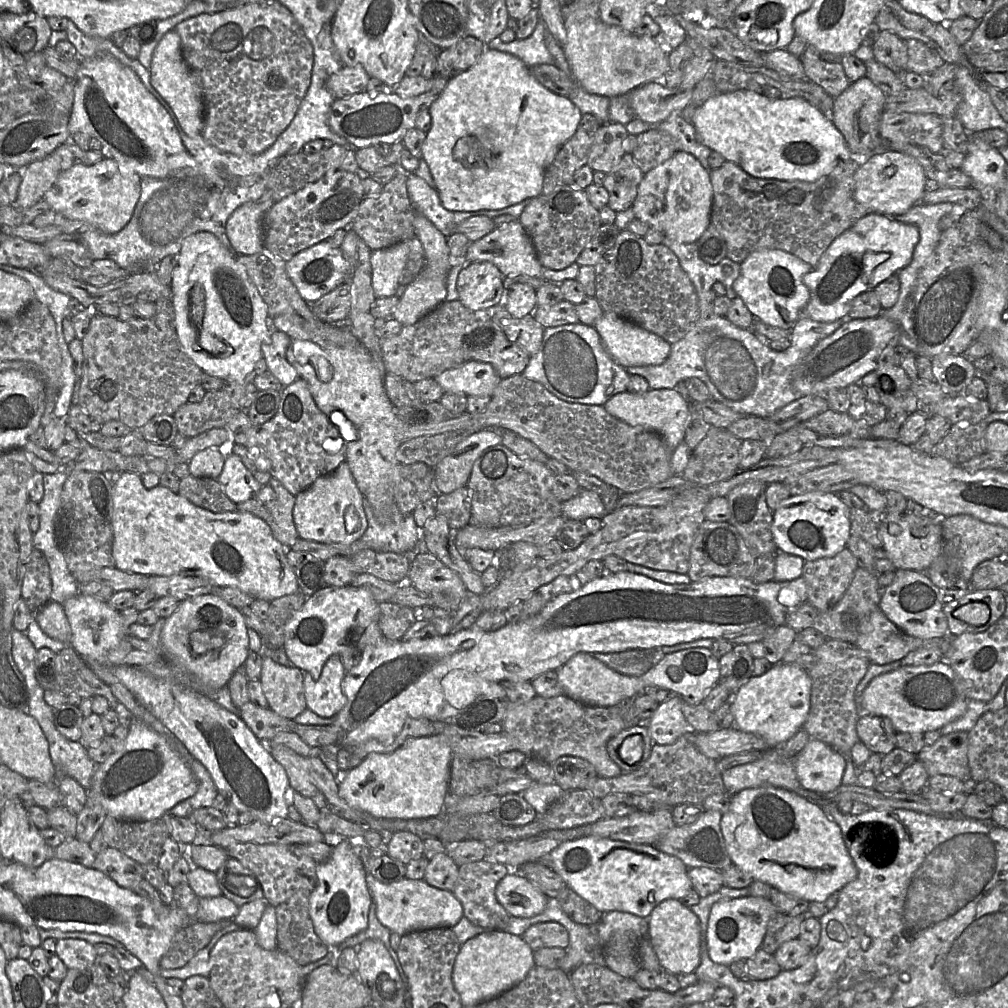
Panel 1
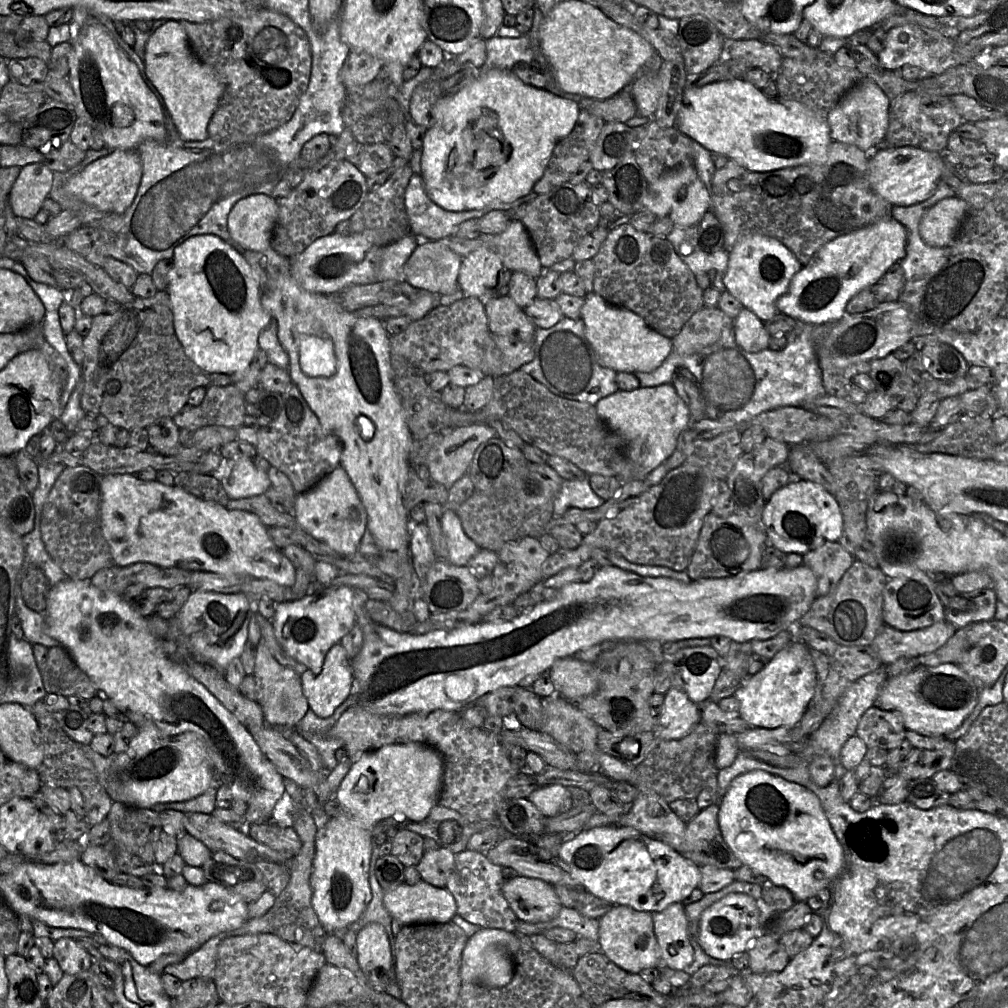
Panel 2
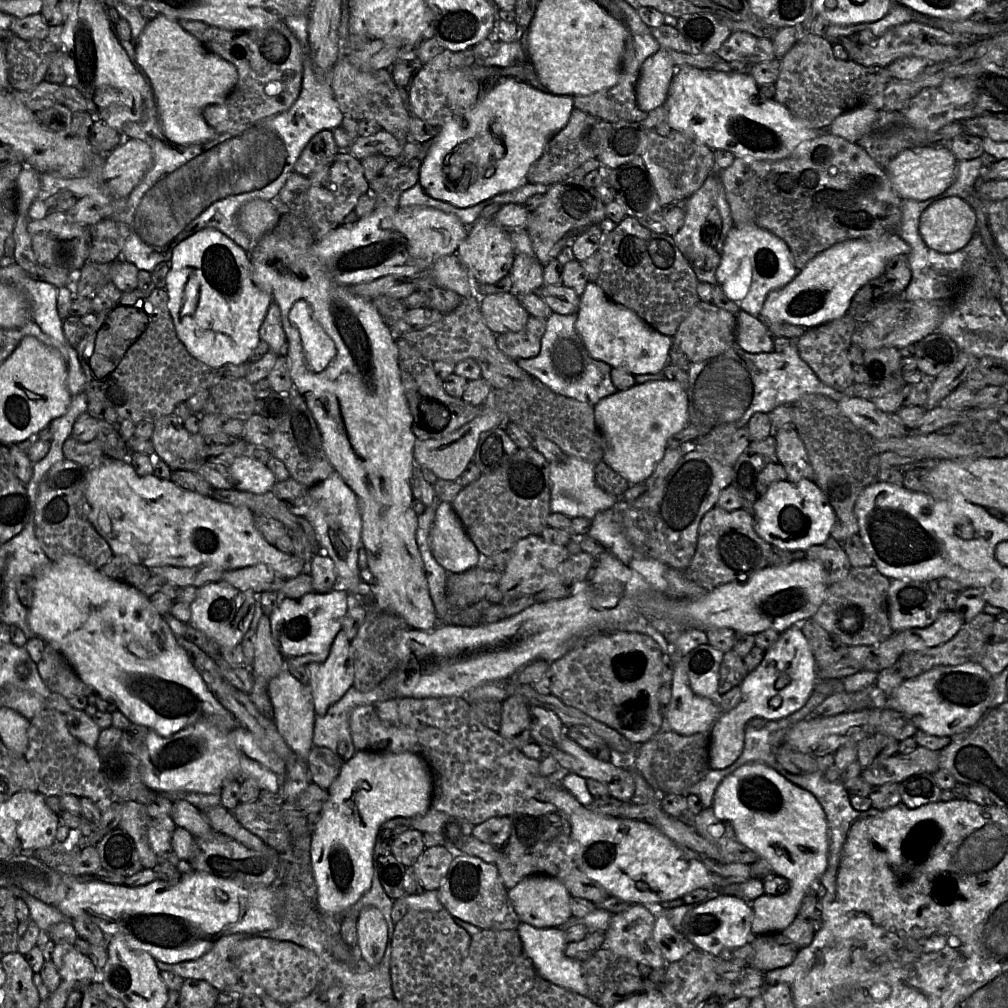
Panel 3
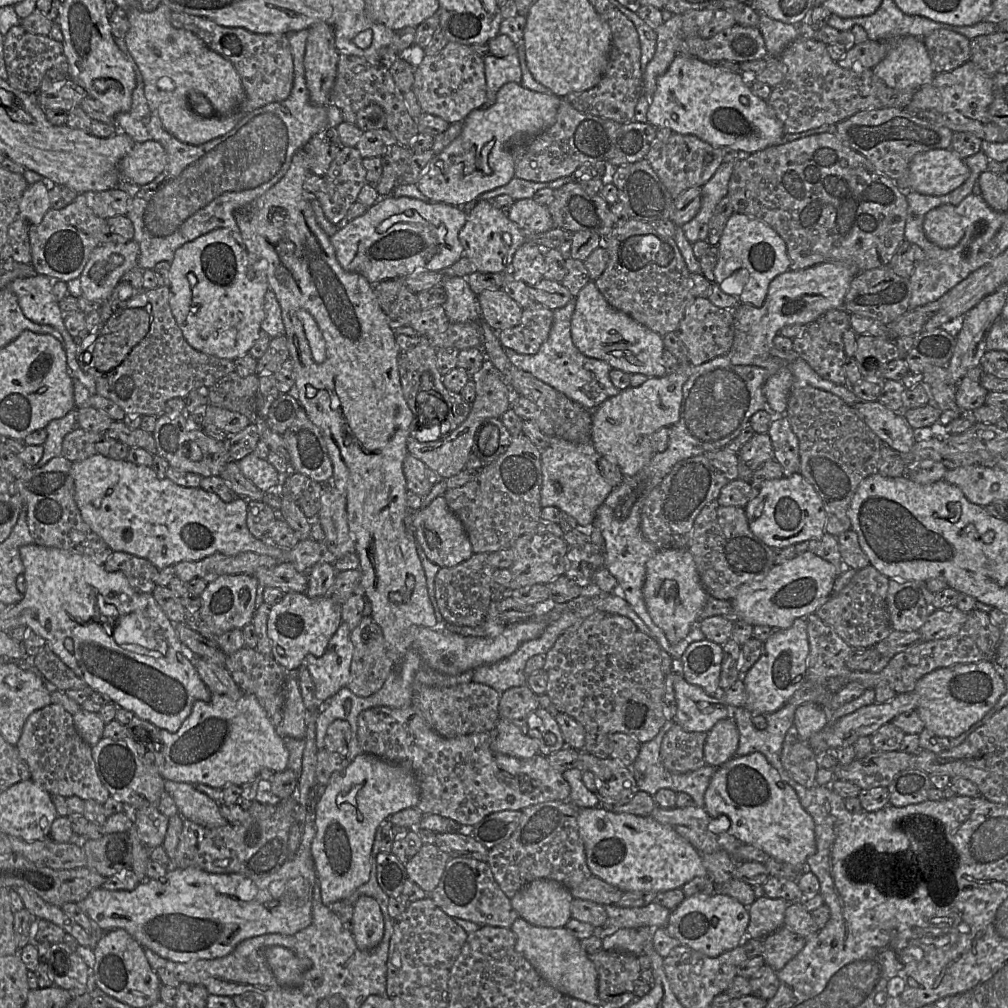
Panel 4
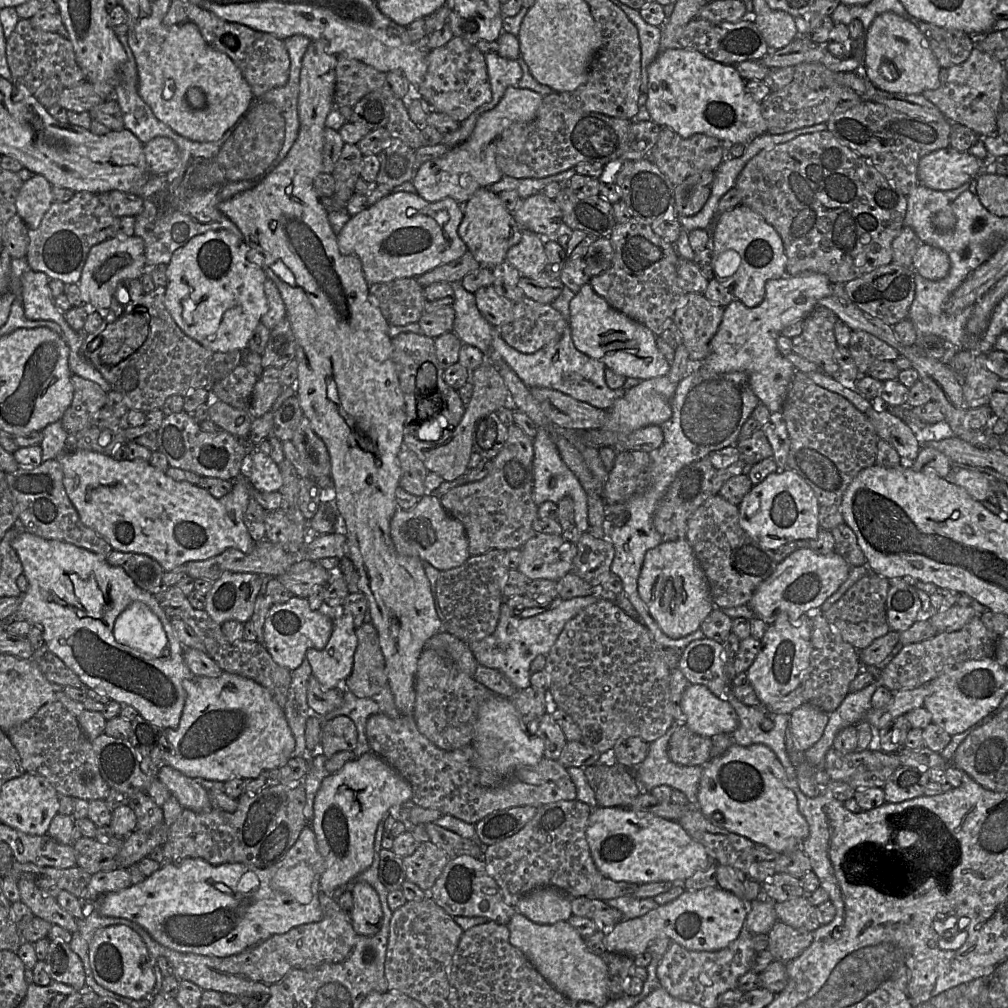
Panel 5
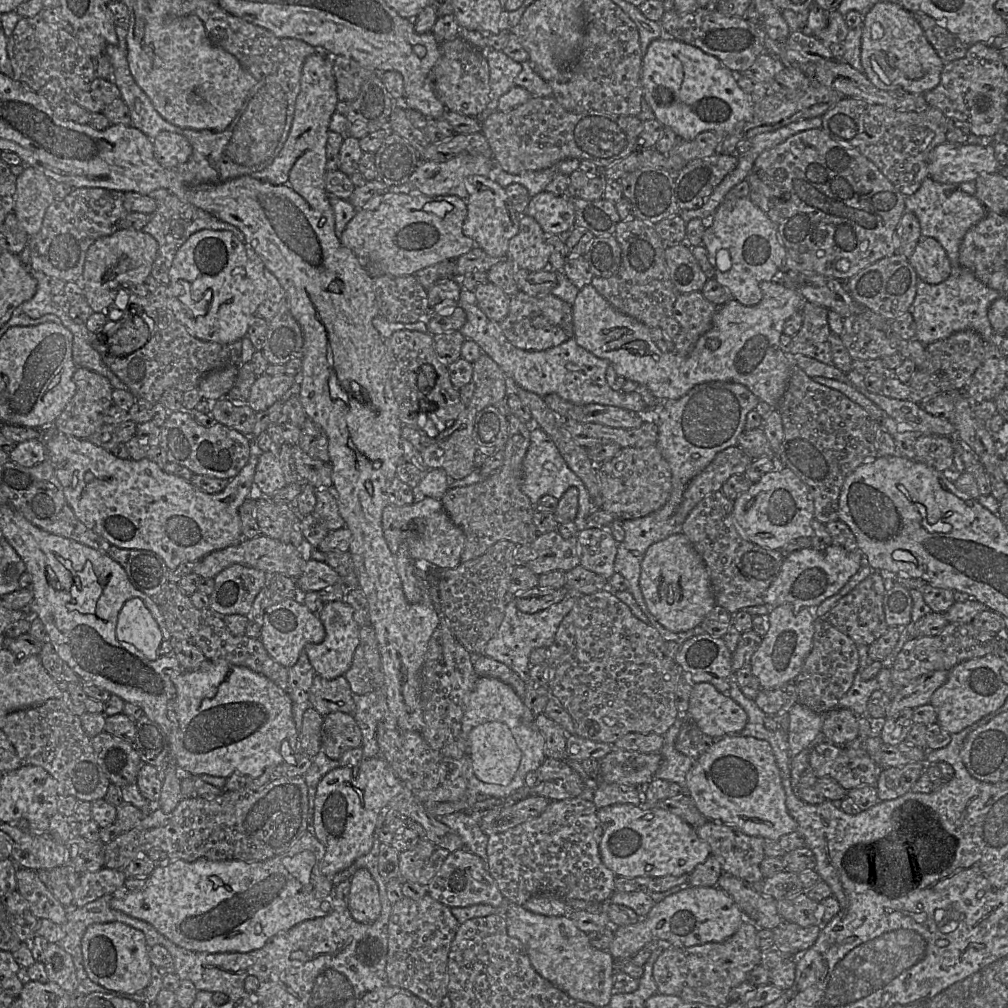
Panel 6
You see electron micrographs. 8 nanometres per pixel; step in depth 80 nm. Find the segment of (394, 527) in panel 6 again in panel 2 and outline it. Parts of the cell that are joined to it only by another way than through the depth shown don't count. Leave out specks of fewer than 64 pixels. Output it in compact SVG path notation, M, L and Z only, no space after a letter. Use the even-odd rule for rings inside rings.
M445 508L442 515L442 530L448 547L446 561L454 566L468 566L479 547L465 533L462 522L455 511Z

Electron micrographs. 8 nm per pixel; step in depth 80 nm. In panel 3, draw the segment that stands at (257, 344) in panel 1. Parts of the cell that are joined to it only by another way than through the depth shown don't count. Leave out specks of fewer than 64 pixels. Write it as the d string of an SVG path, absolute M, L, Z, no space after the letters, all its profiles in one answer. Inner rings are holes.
M216 229L200 231L173 249L166 291L176 333L193 357L214 368L248 361L260 341L259 330L272 298L254 283L253 267L246 251Z

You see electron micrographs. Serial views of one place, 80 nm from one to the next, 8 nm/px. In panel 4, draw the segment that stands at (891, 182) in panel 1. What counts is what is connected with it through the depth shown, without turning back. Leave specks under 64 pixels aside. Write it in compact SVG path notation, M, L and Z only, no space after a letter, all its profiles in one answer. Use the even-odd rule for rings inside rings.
M951 148L917 154L910 163L909 190L925 195L944 195L958 188L969 176L969 168Z

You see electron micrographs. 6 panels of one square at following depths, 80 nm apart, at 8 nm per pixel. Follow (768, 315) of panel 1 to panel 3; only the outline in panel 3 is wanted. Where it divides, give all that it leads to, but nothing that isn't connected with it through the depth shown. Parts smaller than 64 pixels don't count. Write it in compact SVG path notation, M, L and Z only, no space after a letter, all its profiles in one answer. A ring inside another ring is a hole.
M754 224L734 225L727 233L715 271L718 285L740 309L759 317L769 292L786 286L798 273L787 244Z

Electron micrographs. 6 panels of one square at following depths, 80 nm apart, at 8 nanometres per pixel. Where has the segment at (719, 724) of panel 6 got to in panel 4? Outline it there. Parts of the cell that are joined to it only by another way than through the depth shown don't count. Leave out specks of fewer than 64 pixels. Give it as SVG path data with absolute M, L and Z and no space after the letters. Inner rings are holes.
M674 659L675 701L674 721L688 732L708 732L721 719L731 716L731 709L720 697L714 697L700 686L687 682L680 659Z

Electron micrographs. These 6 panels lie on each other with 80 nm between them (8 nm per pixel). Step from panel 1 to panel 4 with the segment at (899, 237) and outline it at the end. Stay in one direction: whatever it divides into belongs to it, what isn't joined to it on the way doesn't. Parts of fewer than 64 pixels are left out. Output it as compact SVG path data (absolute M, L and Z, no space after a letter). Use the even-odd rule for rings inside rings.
M823 262L801 270L788 270L776 276L769 284L766 300L761 307L739 303L733 309L734 341L727 354L731 363L765 366L765 361L771 356L770 350L774 346L774 339L780 330L793 324L808 325L829 310L843 308L850 283L857 274L855 269L849 269L842 263Z

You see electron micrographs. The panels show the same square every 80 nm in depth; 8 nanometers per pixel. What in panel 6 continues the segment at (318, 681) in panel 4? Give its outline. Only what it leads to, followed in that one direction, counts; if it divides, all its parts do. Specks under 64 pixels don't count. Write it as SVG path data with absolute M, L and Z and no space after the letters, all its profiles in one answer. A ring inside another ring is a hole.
M344 601L325 603L319 616L325 629L325 638L321 643L305 646L311 665L316 675L325 679L334 679L345 675L350 669L356 648L360 643L360 626L354 620L354 610Z

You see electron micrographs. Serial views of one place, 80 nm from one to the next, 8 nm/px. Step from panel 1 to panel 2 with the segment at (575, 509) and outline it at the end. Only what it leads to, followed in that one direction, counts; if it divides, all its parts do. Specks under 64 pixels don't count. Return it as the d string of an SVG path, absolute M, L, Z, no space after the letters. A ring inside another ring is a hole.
M588 478L564 480L554 500L554 516L562 516L571 508L594 509L606 501L591 488Z

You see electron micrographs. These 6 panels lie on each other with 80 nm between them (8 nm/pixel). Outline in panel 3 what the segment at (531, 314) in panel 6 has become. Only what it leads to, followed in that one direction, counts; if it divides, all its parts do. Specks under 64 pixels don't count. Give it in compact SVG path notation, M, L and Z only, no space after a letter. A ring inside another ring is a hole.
M530 316L521 331L496 335L496 344L513 361L534 358L540 352L545 328L546 319Z

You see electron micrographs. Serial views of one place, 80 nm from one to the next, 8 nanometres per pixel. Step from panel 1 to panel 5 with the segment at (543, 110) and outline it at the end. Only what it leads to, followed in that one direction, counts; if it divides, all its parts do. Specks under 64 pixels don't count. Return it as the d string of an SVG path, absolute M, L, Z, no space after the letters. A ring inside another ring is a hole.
M508 87L499 103L480 115L470 137L450 148L443 156L426 161L414 173L412 184L419 196L429 202L452 198L465 204L479 188L488 188L504 174L496 164L496 141L504 129L516 122L532 121L543 100L541 94L526 88Z

